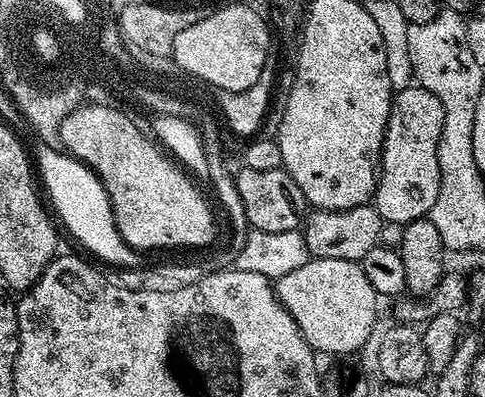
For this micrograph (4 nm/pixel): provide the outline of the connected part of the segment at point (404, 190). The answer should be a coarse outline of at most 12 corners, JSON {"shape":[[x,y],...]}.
{"shape":[[393,94],[372,204],[401,227],[438,184],[440,99]]}

